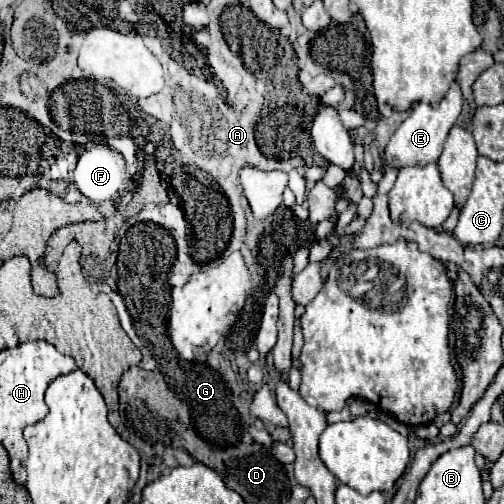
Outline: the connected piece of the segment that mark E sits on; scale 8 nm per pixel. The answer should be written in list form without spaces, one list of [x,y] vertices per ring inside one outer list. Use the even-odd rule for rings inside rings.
[[[455,79],[449,87],[449,91],[443,95],[443,99],[433,107],[431,103],[417,103],[411,109],[411,115],[401,123],[401,127],[395,131],[395,135],[391,137],[387,151],[385,151],[385,159],[387,159],[387,167],[405,167],[405,165],[419,165],[419,163],[429,163],[429,161],[437,161],[445,143],[445,137],[449,133],[449,129],[455,125],[457,117],[461,115],[463,109],[463,93],[459,87],[459,81]]]

